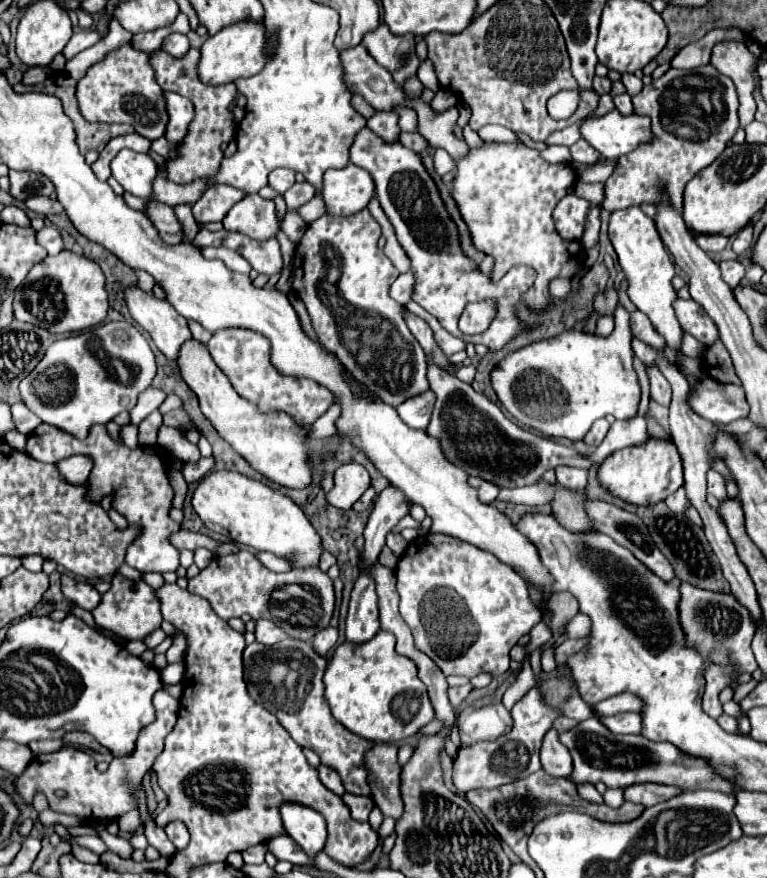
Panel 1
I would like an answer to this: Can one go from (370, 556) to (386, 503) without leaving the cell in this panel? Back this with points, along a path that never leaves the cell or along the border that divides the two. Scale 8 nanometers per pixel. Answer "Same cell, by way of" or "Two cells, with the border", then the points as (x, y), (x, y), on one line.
Same cell, by way of (369, 536)

